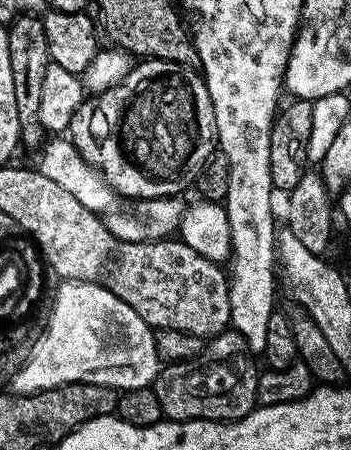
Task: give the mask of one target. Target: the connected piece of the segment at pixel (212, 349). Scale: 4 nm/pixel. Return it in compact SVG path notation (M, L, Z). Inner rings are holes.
M233 328L214 335L203 345L201 352L190 362L171 362L163 365L154 377L152 389L160 400L163 415L171 422L187 422L203 418L209 422L235 422L255 409L258 400L259 367L254 367L255 359L246 349L246 342Z

